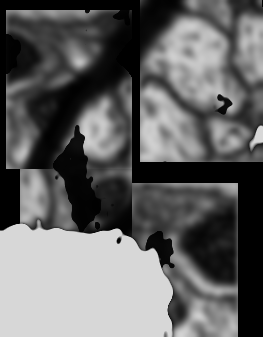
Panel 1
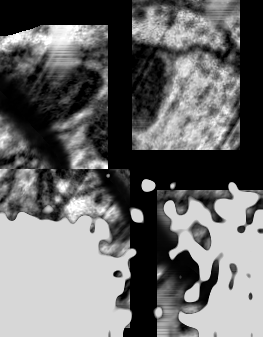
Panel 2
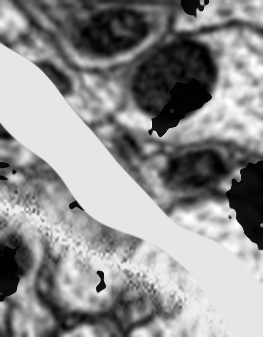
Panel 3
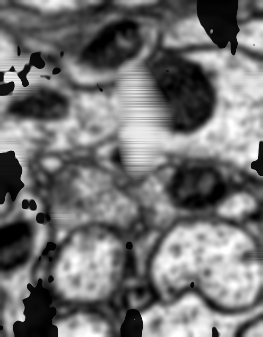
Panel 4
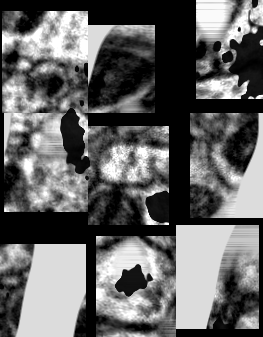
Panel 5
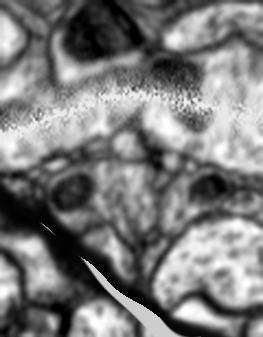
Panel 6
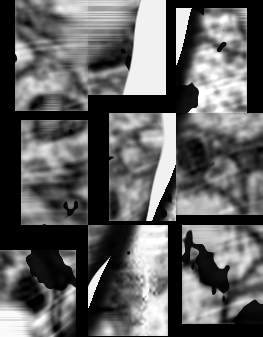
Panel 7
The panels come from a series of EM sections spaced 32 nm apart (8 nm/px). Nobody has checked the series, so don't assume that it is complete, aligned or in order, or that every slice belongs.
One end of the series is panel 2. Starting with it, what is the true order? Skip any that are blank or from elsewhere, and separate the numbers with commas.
2, 1, 5, 6, 7, 3, 4

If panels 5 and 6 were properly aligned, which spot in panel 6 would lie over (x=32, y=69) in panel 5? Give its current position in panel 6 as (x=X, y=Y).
(x=198, y=172)

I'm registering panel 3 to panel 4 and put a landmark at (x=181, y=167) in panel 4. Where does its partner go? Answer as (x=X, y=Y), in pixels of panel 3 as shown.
(x=173, y=154)

